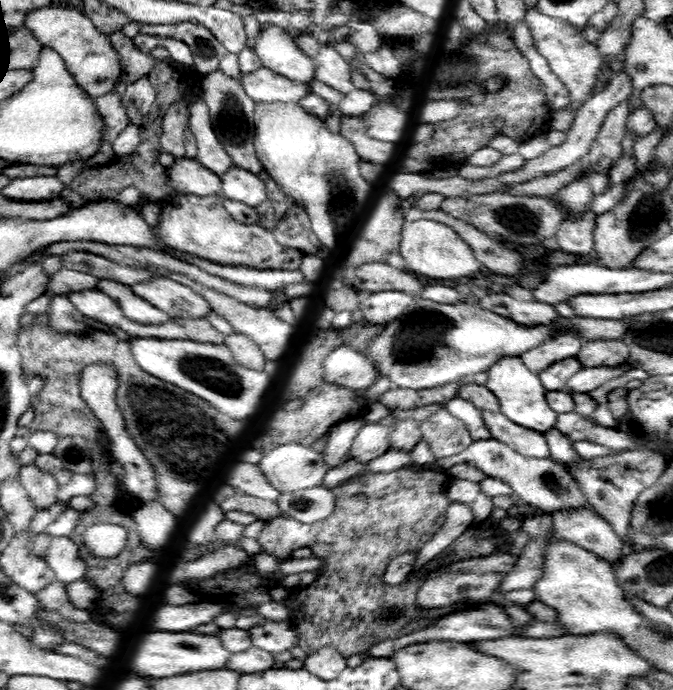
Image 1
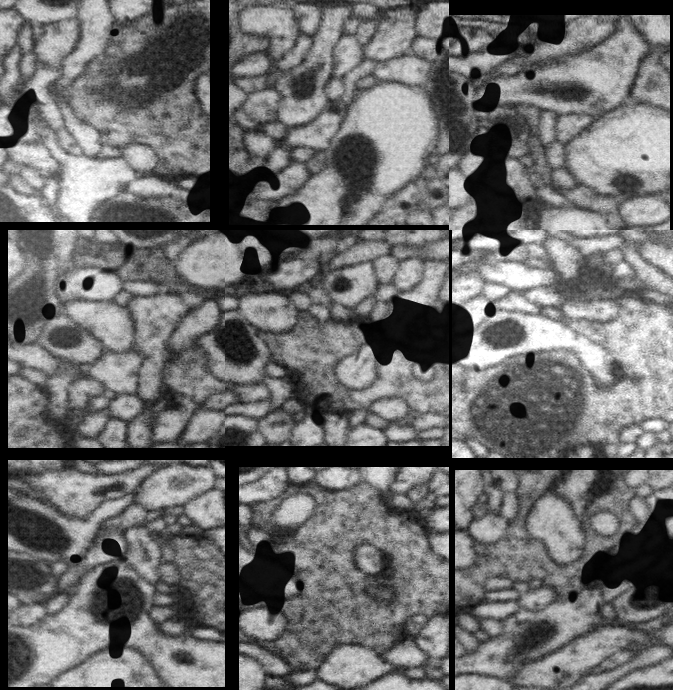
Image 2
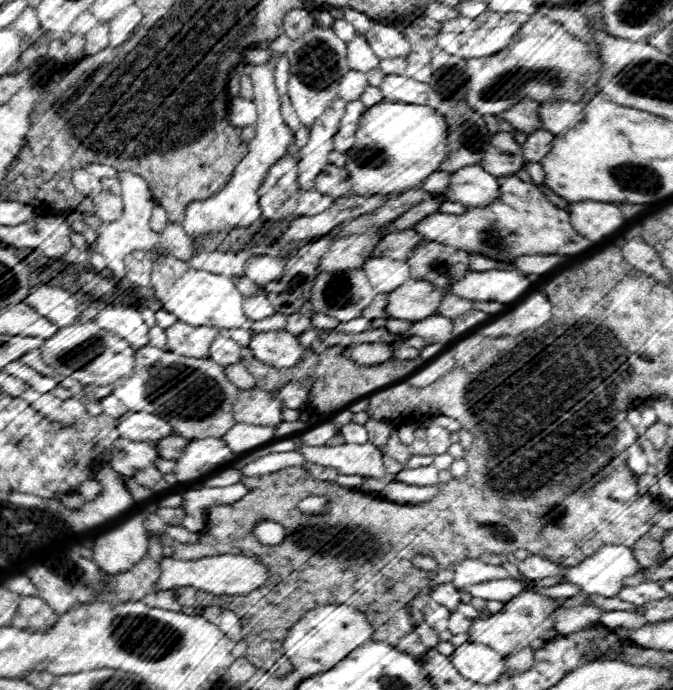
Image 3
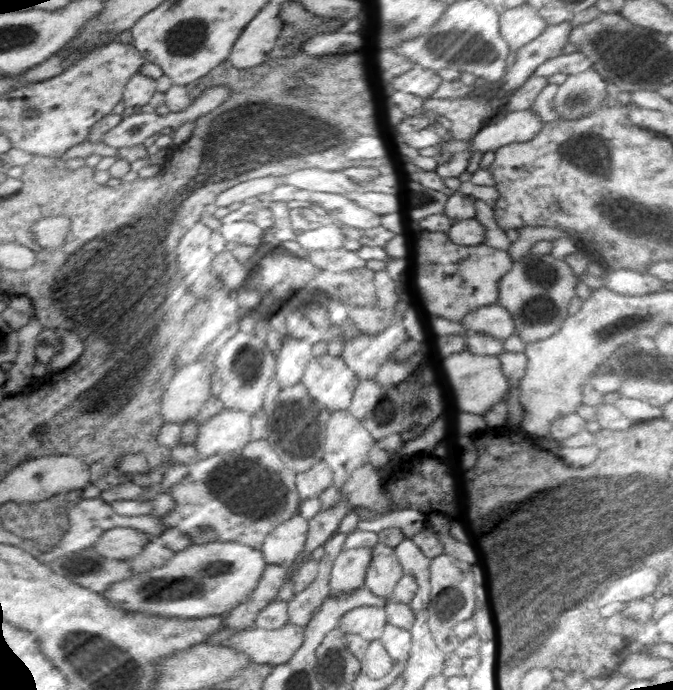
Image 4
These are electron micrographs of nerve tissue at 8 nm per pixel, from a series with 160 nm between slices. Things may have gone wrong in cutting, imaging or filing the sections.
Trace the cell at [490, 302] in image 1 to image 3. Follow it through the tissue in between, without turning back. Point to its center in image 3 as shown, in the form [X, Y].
[182, 340]

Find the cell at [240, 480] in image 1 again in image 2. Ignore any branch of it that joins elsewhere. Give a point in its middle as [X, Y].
[410, 475]

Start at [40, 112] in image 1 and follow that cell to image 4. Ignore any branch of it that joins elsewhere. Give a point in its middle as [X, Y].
[209, 579]

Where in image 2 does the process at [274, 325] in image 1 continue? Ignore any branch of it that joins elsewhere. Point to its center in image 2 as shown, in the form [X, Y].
[463, 288]

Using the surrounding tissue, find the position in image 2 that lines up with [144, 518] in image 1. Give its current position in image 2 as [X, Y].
[569, 498]

